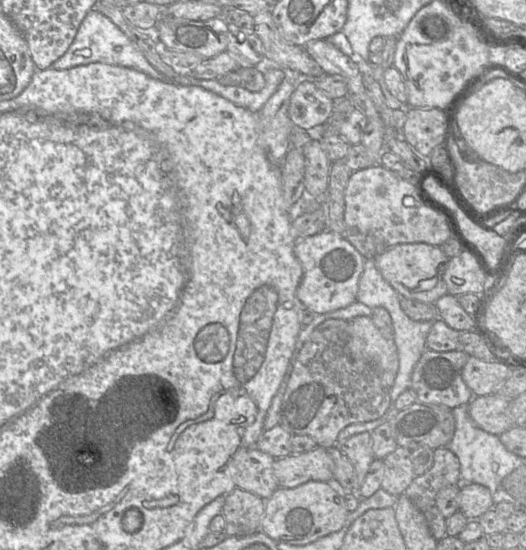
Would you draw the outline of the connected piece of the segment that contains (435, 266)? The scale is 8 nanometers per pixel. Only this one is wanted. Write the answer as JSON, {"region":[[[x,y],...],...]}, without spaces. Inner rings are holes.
{"region":[[[403,243],[386,249],[373,260],[382,277],[407,299],[424,303],[435,303],[447,294],[443,273],[449,257],[439,246],[427,243]]]}

